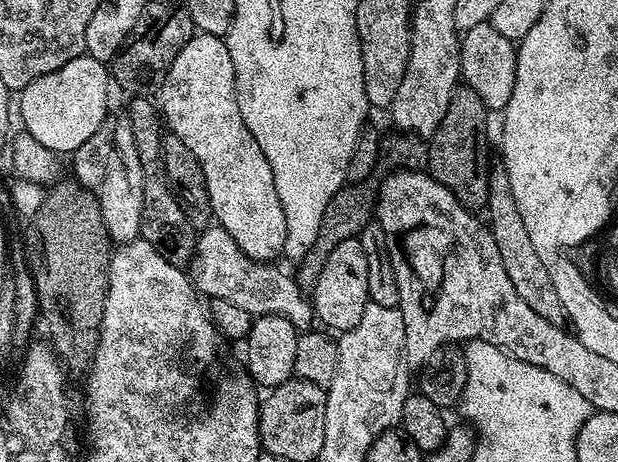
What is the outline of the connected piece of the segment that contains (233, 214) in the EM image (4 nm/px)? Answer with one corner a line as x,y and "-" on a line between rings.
206,32
194,34
187,46
179,50
175,62
171,62
165,85
161,87
159,108
168,131
174,132
183,142
183,146
187,146
191,154
195,154
199,166
203,166
207,194
213,200
216,223
235,240
245,256
250,256
252,260
276,261
277,252
279,256
285,250
287,218
283,218
283,202
279,202
279,190
275,190
275,174
267,158
263,158
259,142
255,142
251,130
247,130
247,122
243,122
243,114
237,101
235,70
229,47
222,37

